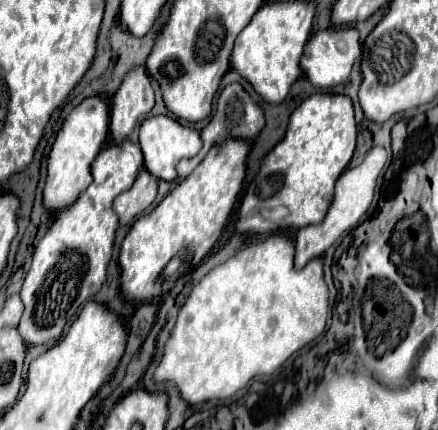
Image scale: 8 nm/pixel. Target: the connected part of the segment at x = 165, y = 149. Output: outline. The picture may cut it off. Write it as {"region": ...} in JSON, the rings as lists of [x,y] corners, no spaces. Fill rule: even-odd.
{"region":[[[157,115],[157,117],[147,117],[145,121],[141,121],[139,127],[139,145],[143,149],[143,157],[145,157],[145,169],[163,181],[173,183],[177,179],[177,163],[181,159],[189,159],[195,157],[201,149],[201,137],[197,131],[191,131],[187,127],[183,127],[181,123],[177,123],[171,117],[165,115]]]}

